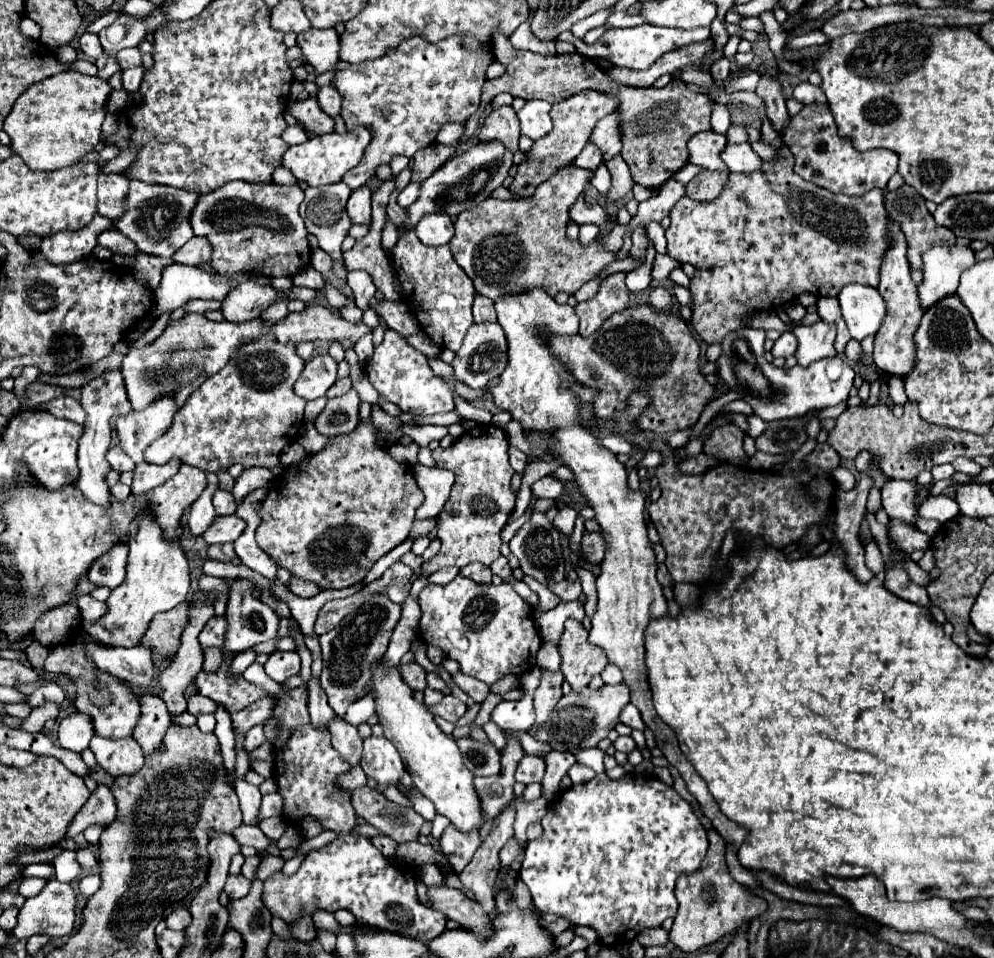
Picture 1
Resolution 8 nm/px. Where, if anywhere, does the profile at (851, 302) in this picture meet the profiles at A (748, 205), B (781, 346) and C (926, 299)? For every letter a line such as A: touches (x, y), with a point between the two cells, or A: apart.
A: touches (858, 283)
B: apart
C: apart

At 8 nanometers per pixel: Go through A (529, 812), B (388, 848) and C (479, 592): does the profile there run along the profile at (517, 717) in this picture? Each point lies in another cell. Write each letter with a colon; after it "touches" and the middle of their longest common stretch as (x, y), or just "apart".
A: apart
B: apart
C: touches (528, 670)

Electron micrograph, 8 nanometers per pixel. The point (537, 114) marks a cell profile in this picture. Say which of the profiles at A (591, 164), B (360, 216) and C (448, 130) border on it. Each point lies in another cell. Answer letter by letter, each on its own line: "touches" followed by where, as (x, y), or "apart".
A: apart
B: apart
C: apart

